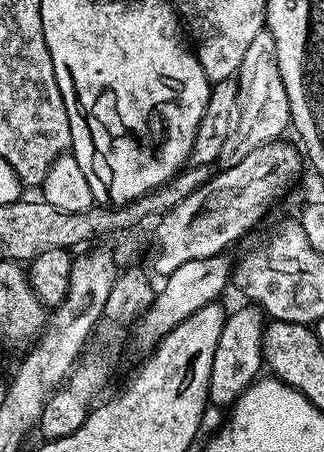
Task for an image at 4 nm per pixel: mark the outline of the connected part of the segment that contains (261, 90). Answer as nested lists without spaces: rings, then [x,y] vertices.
[[[264,28],[250,41],[249,48],[241,60],[237,73],[239,84],[239,119],[225,140],[225,148],[221,148],[218,160],[220,167],[226,168],[245,160],[253,148],[261,148],[270,142],[278,142],[291,126],[289,112],[289,96],[285,94],[285,84],[281,82],[281,72],[277,68],[277,44],[271,31]]]

